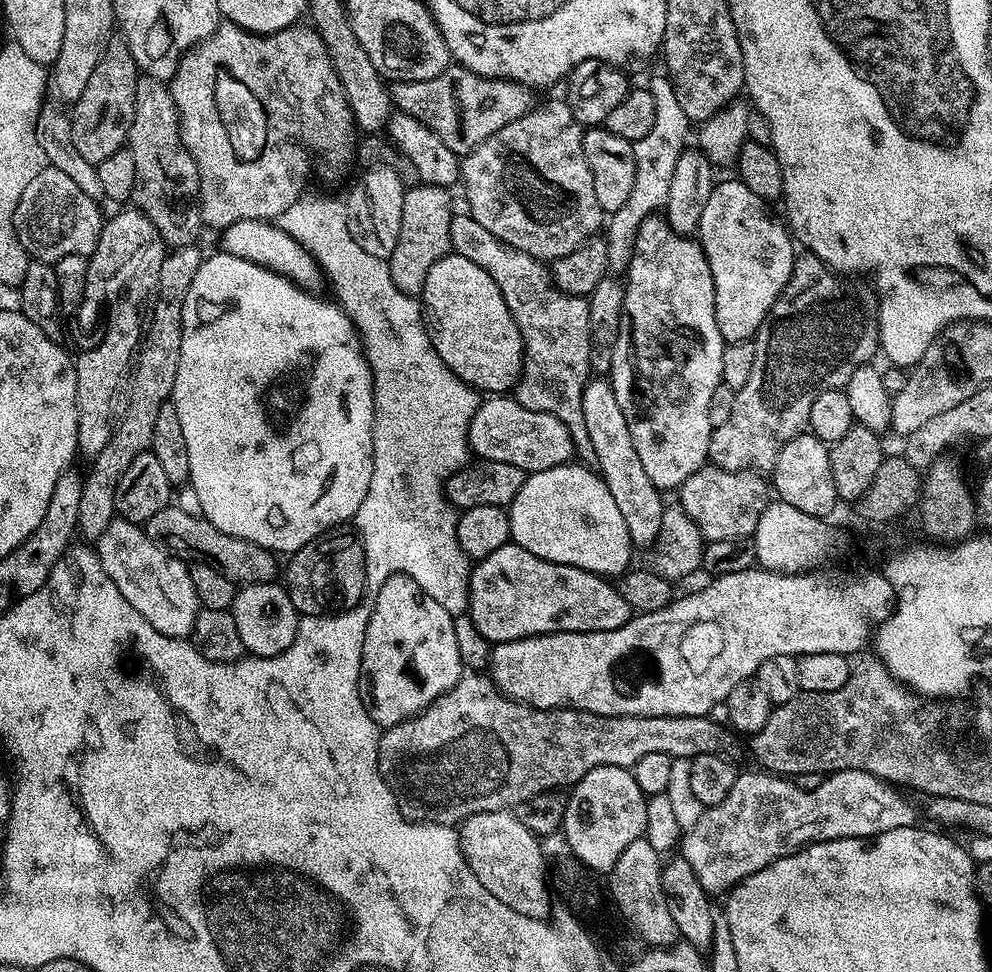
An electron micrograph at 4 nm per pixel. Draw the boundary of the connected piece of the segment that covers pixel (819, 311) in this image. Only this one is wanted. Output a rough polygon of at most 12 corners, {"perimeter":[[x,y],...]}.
{"perimeter":[[797,255],[708,458],[770,470],[877,355],[875,307]]}

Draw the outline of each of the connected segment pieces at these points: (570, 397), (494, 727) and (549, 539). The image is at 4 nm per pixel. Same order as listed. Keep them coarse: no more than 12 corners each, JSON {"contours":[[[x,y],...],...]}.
{"contours":[[[467,214],[452,252],[502,290],[524,343],[514,399],[554,414],[595,461],[582,418],[590,306],[545,261]],[[464,674],[383,729],[418,824],[459,826],[646,754],[727,753],[708,716],[532,708]],[[599,471],[525,475],[511,543],[605,578],[630,530]]]}

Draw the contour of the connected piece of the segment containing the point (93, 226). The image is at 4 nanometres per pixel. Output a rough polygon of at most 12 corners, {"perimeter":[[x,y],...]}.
{"perimeter":[[46,166],[12,212],[29,257],[91,257],[96,204]]}

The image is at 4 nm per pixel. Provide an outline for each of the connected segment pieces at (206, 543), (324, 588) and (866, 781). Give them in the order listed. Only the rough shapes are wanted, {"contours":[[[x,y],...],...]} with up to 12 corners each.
{"contours":[[[169,506],[142,525],[173,556],[237,586],[271,584],[277,557]],[[325,534],[287,557],[282,583],[301,616],[365,599],[355,535]],[[763,770],[683,833],[710,894],[810,844],[917,823],[862,770],[802,790]]]}

